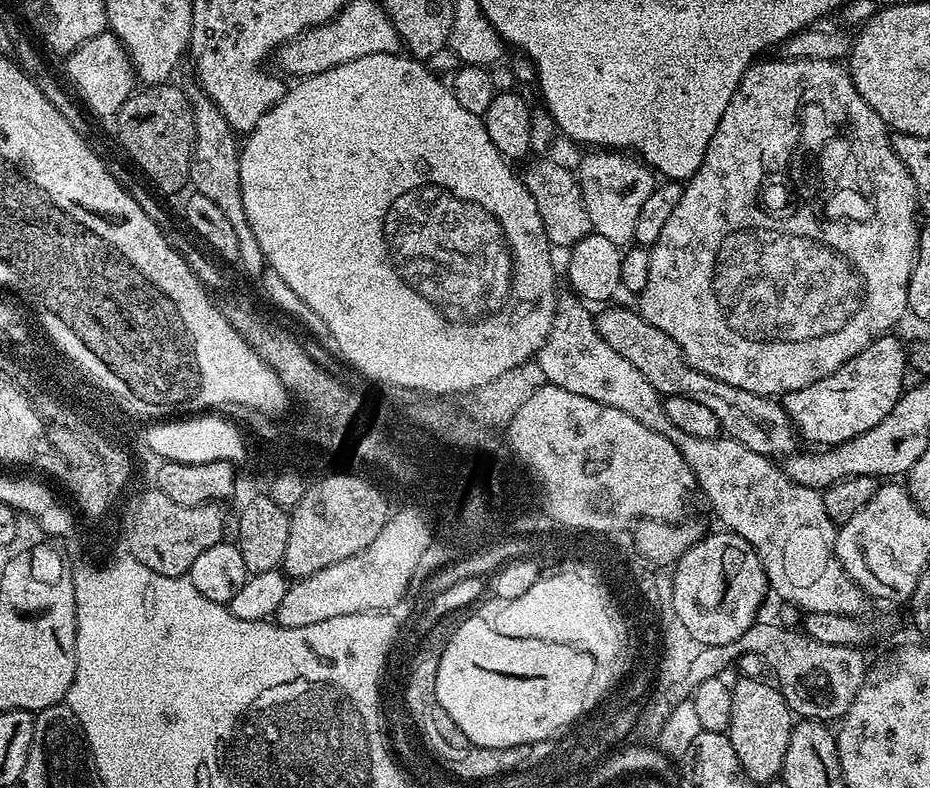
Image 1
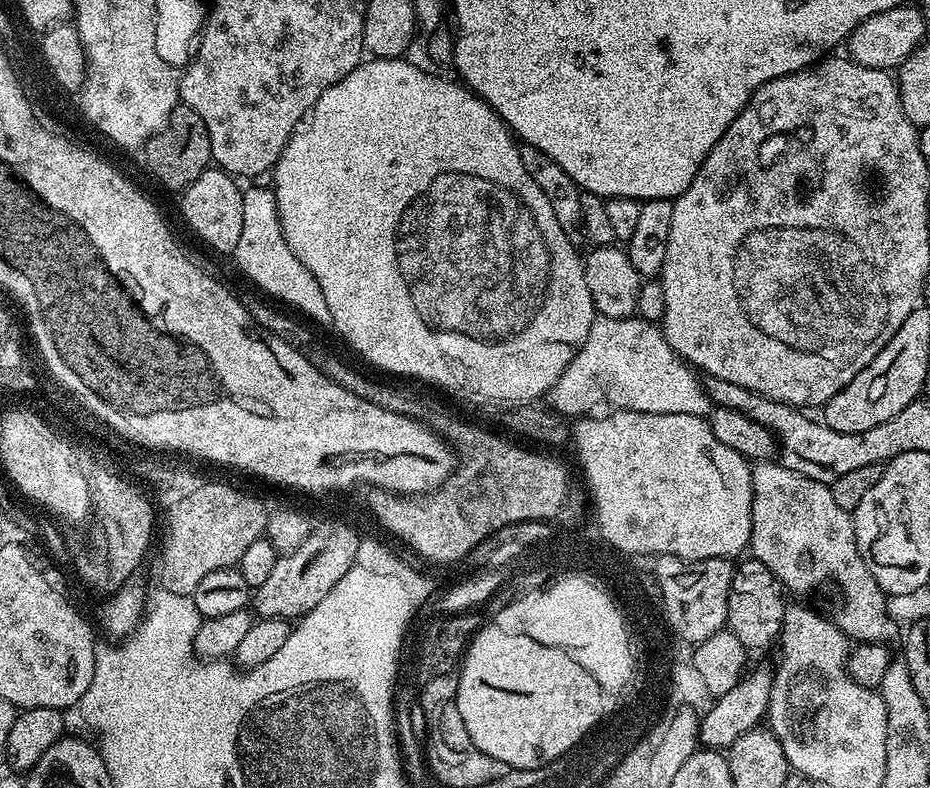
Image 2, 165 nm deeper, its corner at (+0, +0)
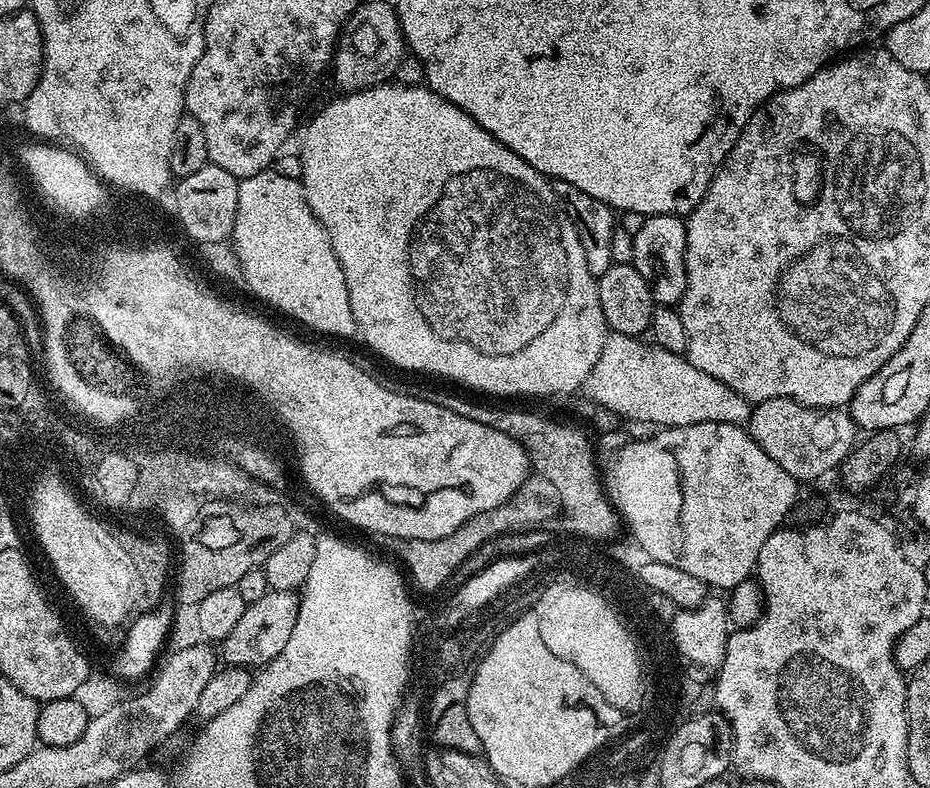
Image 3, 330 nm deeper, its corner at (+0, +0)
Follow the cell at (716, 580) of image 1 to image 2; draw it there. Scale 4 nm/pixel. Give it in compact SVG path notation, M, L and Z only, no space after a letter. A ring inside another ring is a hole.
M660 557L660 580L663 584L668 616L683 636L697 645L715 632L725 631L727 625L727 599L730 595L734 564L731 559L679 560Z

